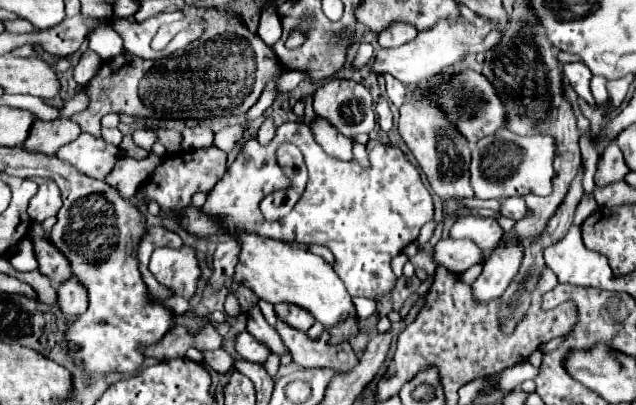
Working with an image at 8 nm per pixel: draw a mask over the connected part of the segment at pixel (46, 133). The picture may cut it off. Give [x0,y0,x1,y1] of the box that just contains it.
[22,120,82,156]

